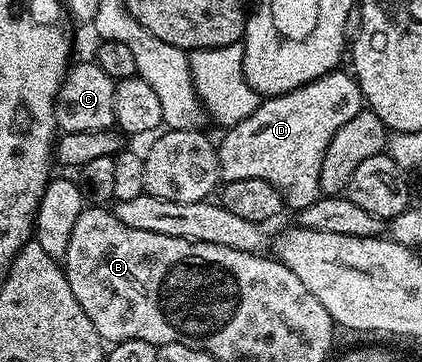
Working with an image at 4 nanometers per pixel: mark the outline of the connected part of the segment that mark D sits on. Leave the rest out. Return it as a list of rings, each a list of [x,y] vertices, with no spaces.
[[[342,69],[297,88],[293,92],[267,96],[245,120],[230,127],[218,143],[219,172],[226,181],[260,178],[281,192],[284,203],[298,212],[321,196],[325,148],[341,124],[353,120],[365,108],[359,83]]]

